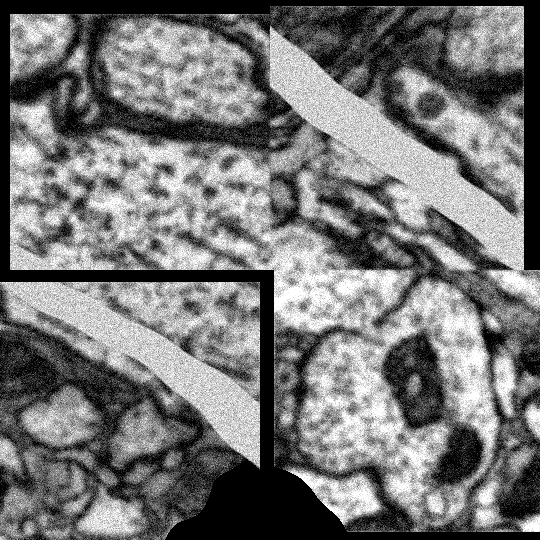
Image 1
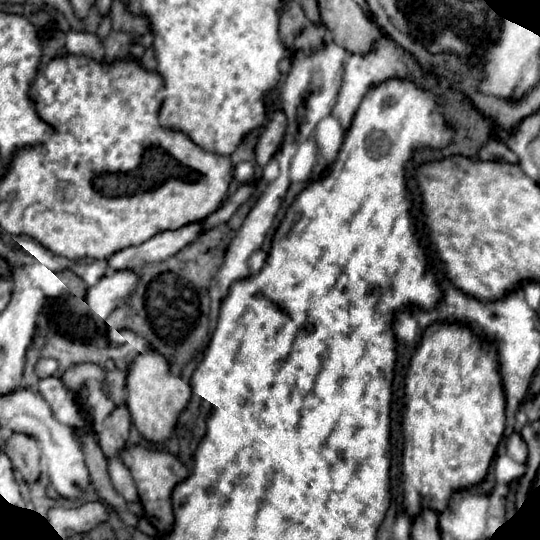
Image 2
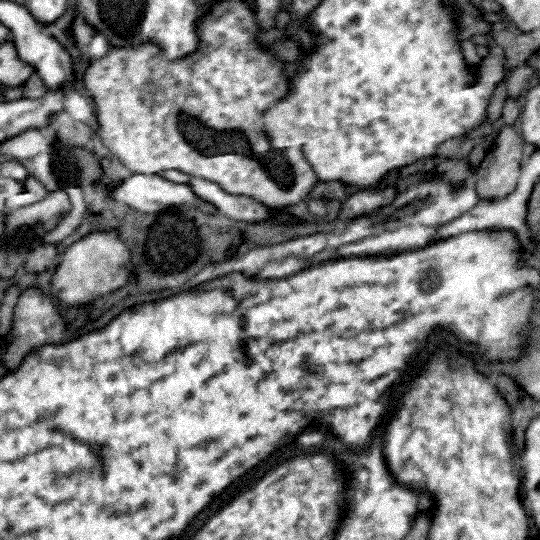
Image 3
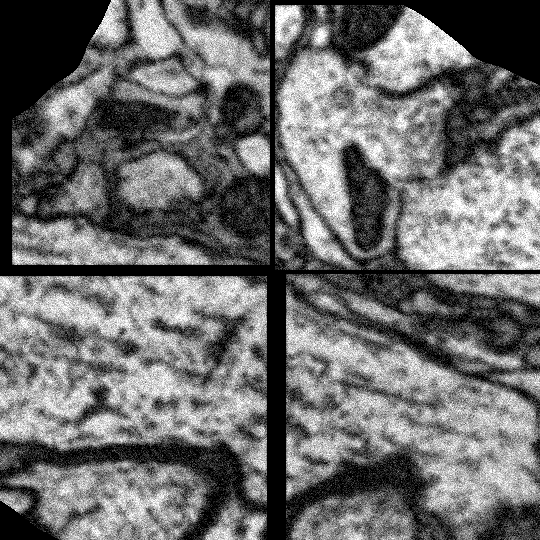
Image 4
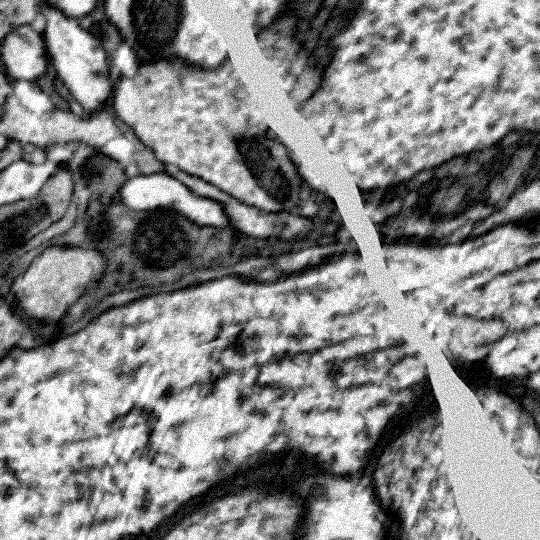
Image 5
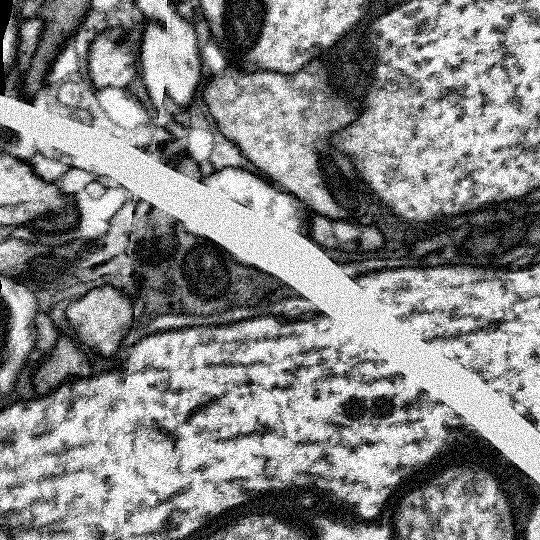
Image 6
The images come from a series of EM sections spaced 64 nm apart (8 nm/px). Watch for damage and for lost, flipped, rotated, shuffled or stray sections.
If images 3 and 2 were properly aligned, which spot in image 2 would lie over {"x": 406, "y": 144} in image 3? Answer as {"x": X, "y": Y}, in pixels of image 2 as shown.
{"x": 259, "y": 66}

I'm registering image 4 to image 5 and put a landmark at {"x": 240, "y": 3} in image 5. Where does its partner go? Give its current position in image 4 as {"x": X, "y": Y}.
{"x": 412, "y": 60}

